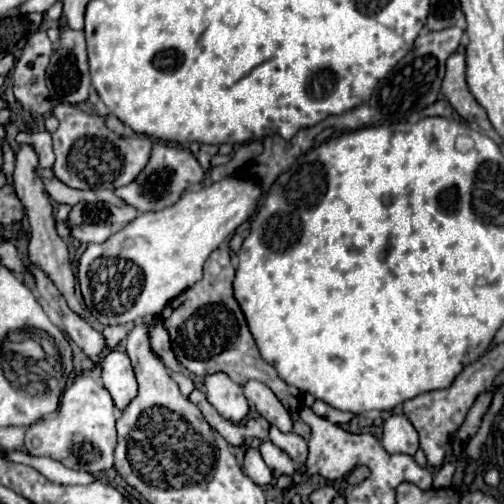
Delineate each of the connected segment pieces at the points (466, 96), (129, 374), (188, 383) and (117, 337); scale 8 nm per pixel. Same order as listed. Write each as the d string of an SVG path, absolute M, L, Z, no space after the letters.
M454 53L446 63L446 77L442 81L442 93L450 101L450 105L458 111L462 119L470 123L470 117L476 121L480 131L490 129L490 121L484 109L472 99L466 85L466 61L464 55Z
M110 351L102 359L100 369L102 369L102 385L112 395L114 407L122 413L132 401L132 397L136 397L138 393L138 385L136 385L130 359L124 351Z
M172 373L172 379L178 383L180 391L182 391L186 397L192 393L192 389L194 389L194 383L192 383L192 379L190 379L186 373Z
M107 326L103 331L107 347L111 349L114 349L125 338L126 334L127 330L125 328L114 329L114 326Z

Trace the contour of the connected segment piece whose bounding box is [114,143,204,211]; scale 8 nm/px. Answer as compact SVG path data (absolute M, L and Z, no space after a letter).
M154 143L152 147L152 157L144 171L126 187L118 187L114 193L124 199L128 205L136 207L138 211L160 211L168 205L174 205L182 191L198 185L204 177L204 169L196 161L196 157L190 153L190 149L176 147L176 145L166 145L166 143Z

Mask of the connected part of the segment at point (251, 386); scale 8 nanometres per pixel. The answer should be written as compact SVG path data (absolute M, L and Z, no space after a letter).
M248 381L244 385L246 399L256 407L256 411L268 419L270 425L276 425L280 431L292 431L292 419L290 413L282 407L278 397L266 387L262 381Z

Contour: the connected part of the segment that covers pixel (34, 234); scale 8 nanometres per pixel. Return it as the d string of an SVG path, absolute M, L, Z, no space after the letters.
M20 145L18 153L16 153L16 167L12 173L12 187L18 195L18 199L22 201L28 221L30 221L30 261L32 265L36 265L38 269L42 269L48 279L58 287L58 291L62 293L62 297L66 299L68 307L78 313L80 317L84 317L84 311L78 303L78 299L74 297L74 273L72 273L72 265L70 265L70 257L68 257L68 249L64 245L64 241L58 237L56 227L54 227L54 215L52 215L52 205L50 205L50 197L44 189L44 183L40 179L40 175L36 173L38 169L38 155L34 151L32 145Z

